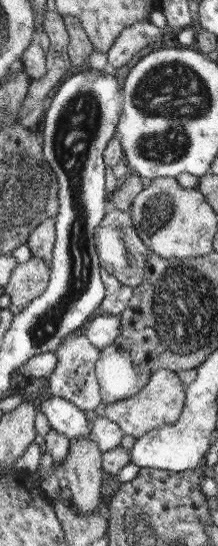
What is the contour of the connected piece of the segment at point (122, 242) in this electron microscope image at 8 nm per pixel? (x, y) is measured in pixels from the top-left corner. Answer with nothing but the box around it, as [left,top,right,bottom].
[93,210,149,288]

